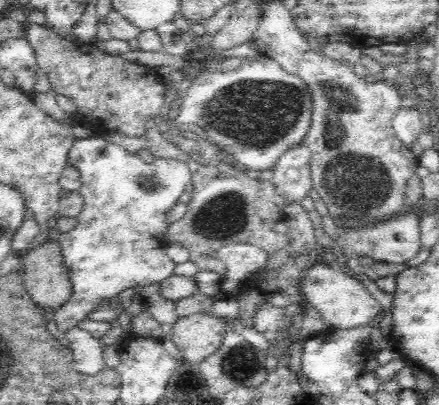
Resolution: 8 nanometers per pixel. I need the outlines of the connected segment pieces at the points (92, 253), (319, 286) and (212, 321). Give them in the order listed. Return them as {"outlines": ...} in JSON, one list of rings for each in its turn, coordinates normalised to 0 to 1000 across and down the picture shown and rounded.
{"outlines":[[[[191,336],[191,343],[173,343],[153,375],[153,405],[166,410],[180,425],[180,442],[185,462],[180,477],[191,491],[191,514],[178,533],[180,551],[162,570],[139,575],[130,600],[137,605],[139,627],[144,635],[146,659],[153,664],[159,694],[166,704],[166,731],[162,741],[155,741],[139,765],[123,773],[123,800],[144,827],[150,827],[164,810],[171,810],[178,800],[194,790],[200,770],[214,770],[223,760],[223,746],[232,746],[237,736],[260,736],[271,723],[287,714],[303,711],[305,706],[333,706],[333,701],[346,701],[351,694],[369,694],[387,686],[394,679],[396,664],[403,657],[376,625],[383,602],[371,593],[371,583],[380,570],[376,533],[385,521],[385,514],[405,494],[408,484],[419,477],[419,459],[435,449],[435,422],[426,400],[415,395],[399,395],[392,390],[351,393],[349,402],[333,402],[328,393],[319,390],[310,380],[289,378],[278,363],[264,358],[255,346],[237,346],[228,336]]],[[[718,640],[715,657],[688,681],[686,711],[692,719],[695,748],[720,760],[738,798],[765,815],[843,807],[852,785],[868,775],[868,756],[847,709],[831,696],[811,694],[772,667],[759,667],[731,642]]],[[[449,773],[408,785],[394,807],[392,840],[415,884],[446,904],[497,867],[513,840],[517,802],[501,783]]]]}

